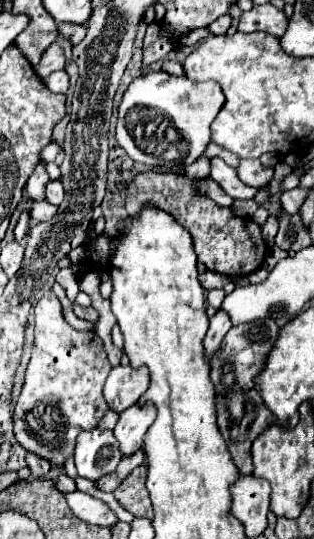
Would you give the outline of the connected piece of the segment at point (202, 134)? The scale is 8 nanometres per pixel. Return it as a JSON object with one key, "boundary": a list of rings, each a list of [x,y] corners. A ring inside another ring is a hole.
{"boundary":[[[163,70],[141,74],[127,86],[127,92],[123,94],[123,100],[119,104],[117,142],[129,154],[131,160],[151,166],[159,172],[167,172],[165,170],[167,166],[179,174],[183,172],[183,166],[189,166],[203,156],[205,148],[211,142],[209,126],[219,114],[219,110],[223,108],[223,104],[225,104],[225,96],[221,86],[217,86],[217,82],[193,82],[185,76],[171,76]]]}

